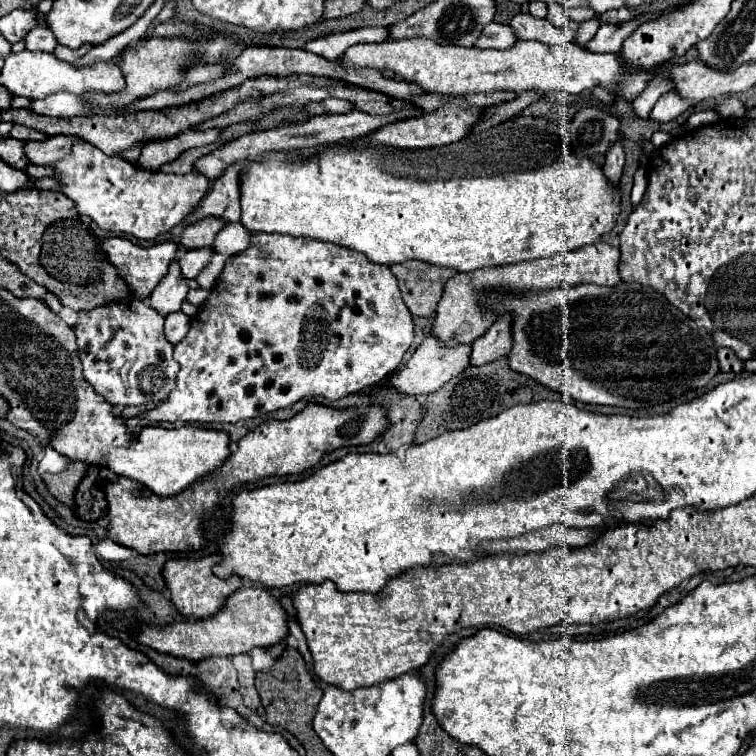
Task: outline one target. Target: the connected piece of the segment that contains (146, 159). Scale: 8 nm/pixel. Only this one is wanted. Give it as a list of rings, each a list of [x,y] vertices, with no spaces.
[[[208,130],[208,132],[182,132],[182,136],[174,136],[174,140],[158,140],[144,146],[138,164],[148,170],[158,170],[162,164],[172,162],[178,158],[184,150],[192,146],[206,146],[216,142],[220,136],[220,130]]]

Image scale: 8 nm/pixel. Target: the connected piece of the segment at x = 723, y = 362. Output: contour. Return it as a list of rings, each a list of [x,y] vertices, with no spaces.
[[[718,348],[718,360],[720,360],[720,370],[722,372],[732,372],[732,374],[742,374],[744,372],[744,360],[740,360],[732,348]]]

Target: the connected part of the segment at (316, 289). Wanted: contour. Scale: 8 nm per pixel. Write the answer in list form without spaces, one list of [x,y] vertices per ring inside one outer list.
[[[252,234],[250,246],[224,262],[216,286],[190,320],[188,334],[174,346],[174,360],[180,364],[174,390],[160,406],[126,424],[131,434],[162,420],[234,424],[310,396],[340,400],[392,374],[412,340],[412,316],[386,264],[374,264],[362,252],[306,236]]]

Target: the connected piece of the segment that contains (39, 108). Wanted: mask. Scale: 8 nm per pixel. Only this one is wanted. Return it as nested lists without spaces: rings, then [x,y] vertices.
[[[54,92],[40,100],[30,100],[30,110],[44,116],[58,116],[58,118],[72,118],[72,116],[88,116],[88,108],[80,96],[70,92]]]

